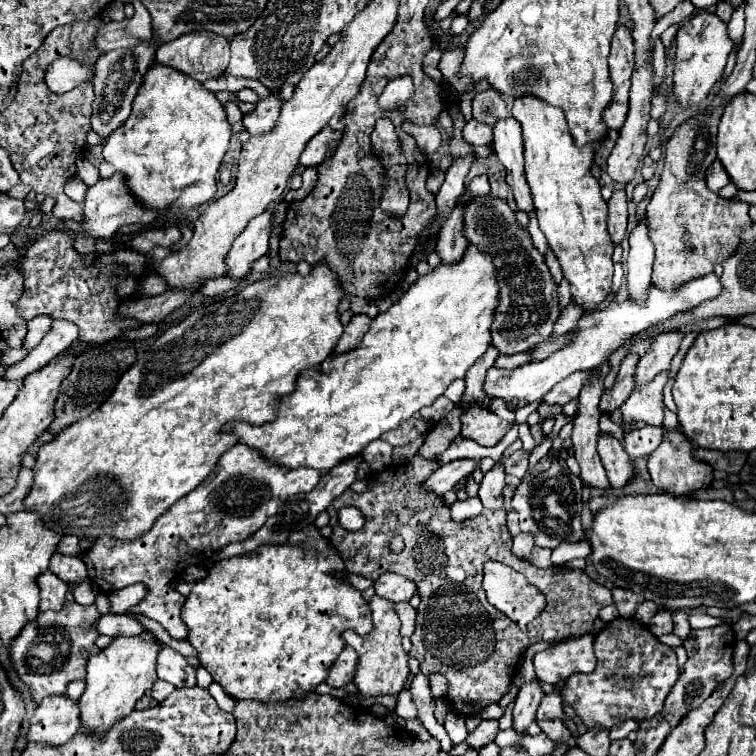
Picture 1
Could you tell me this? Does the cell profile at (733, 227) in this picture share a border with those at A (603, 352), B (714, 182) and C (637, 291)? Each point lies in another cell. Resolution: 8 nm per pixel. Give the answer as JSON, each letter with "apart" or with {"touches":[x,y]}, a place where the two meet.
{"A":{"touches":[681,285]},"B":{"touches":[706,181]},"C":{"touches":[653,248]}}

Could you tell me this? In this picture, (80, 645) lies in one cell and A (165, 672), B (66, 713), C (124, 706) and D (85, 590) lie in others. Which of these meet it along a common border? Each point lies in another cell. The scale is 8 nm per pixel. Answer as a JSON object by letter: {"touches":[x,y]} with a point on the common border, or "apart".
{"A":"apart","B":{"touches":[51,694]},"C":{"touches":[87,662]},"D":{"touches":[81,603]}}

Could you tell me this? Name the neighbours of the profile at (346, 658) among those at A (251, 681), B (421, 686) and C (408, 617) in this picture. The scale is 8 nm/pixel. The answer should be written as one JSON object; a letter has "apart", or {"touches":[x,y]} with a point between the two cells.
{"A":{"touches":[333,662]},"B":"apart","C":"apart"}

